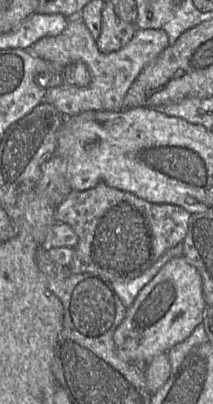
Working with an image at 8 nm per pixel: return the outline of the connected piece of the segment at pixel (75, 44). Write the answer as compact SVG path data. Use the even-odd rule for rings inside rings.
M79 16L69 17L66 28L58 35L46 36L38 40L31 52L50 62L56 71L75 62L84 62L90 72L90 83L78 86L62 82L48 90L44 101L53 105L64 117L74 116L85 111L120 111L124 98L141 71L156 59L169 46L168 35L161 29L137 29L134 37L122 49L103 53L98 49L88 27Z

